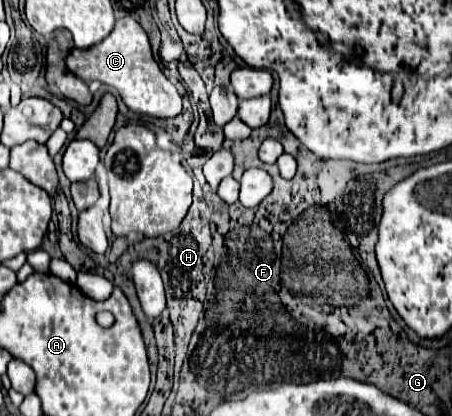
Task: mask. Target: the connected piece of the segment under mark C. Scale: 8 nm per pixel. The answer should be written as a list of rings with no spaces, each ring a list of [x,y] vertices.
[[[132,17],[118,19],[112,33],[94,47],[90,49],[74,47],[66,57],[66,67],[86,83],[102,81],[114,87],[120,93],[126,107],[132,109],[134,113],[152,117],[176,117],[182,111],[182,97],[160,71],[160,65],[152,55],[146,31]]]

